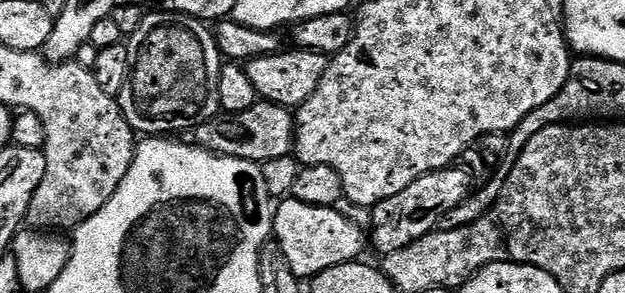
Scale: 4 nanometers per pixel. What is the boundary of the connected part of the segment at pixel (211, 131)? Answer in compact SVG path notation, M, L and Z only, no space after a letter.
M258 99L257 104L251 106L251 110L243 110L243 114L218 114L212 120L203 122L192 129L191 140L196 147L205 148L217 156L263 165L271 162L271 158L290 155L293 152L294 134L295 116L290 109Z

